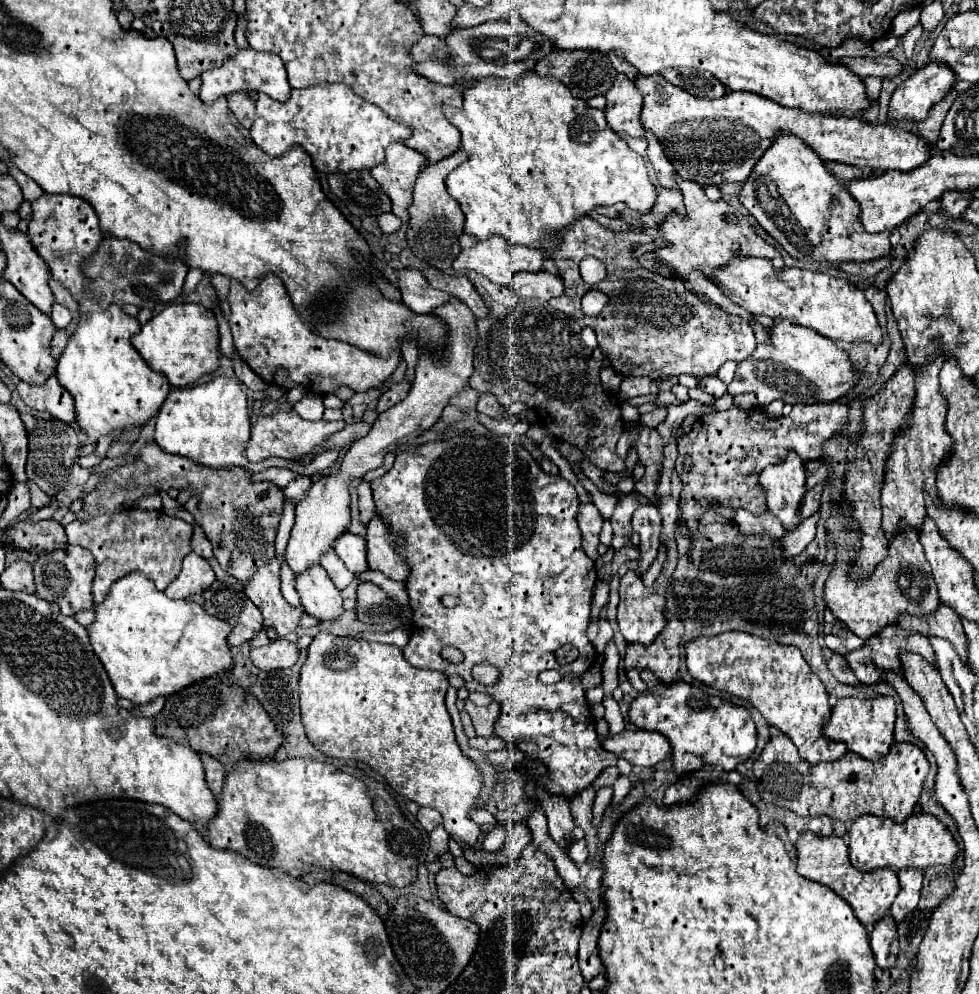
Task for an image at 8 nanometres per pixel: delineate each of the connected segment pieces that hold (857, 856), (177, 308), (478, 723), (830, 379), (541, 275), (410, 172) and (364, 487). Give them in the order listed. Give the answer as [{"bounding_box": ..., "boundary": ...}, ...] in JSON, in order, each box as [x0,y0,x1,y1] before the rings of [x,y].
[{"bounding_box":[848,814,958,872],"boundary":[[[912,814],[904,824],[892,824],[892,820],[880,820],[876,816],[860,816],[860,820],[854,820],[848,832],[848,848],[850,848],[850,862],[854,868],[860,872],[872,872],[876,868],[892,868],[894,872],[900,872],[902,868],[916,868],[916,870],[926,870],[930,866],[950,866],[956,860],[958,846],[948,832],[948,828],[936,820],[930,814]]]},{"bounding_box":[132,304,220,388],"boundary":[[[168,304],[160,314],[148,320],[142,330],[132,336],[132,346],[148,362],[148,366],[168,378],[176,388],[194,384],[198,378],[220,366],[220,332],[212,310],[200,304]]]},{"bounding_box":[464,700,500,736],"boundary":[[[466,700],[464,704],[466,704],[466,712],[472,716],[476,736],[492,736],[494,734],[494,722],[496,722],[496,718],[500,714],[500,704],[490,702],[484,708],[478,708],[470,700]]]},{"bounding_box":[728,320,860,408],"boundary":[[[776,320],[770,330],[770,344],[758,344],[756,352],[744,364],[738,364],[736,376],[732,384],[728,384],[728,392],[732,396],[754,392],[762,408],[772,400],[782,400],[784,404],[822,404],[846,396],[860,378],[848,352],[838,348],[834,340],[828,340],[810,328],[790,324],[788,320]]]},{"bounding_box":[512,272,564,300],"boundary":[[[518,272],[512,278],[512,290],[522,298],[540,298],[550,300],[564,294],[564,284],[560,276],[548,272]]]},{"bounding_box":[372,144,426,222],"boundary":[[[394,144],[386,150],[386,160],[372,168],[374,180],[388,192],[392,200],[392,212],[408,222],[408,206],[412,204],[412,186],[426,166],[426,160],[420,152],[406,148],[404,144]]]},{"bounding_box":[357,482,376,526],"boundary":[[[362,482],[362,484],[359,484],[357,487],[357,494],[360,522],[366,526],[366,524],[374,518],[374,512],[376,512],[370,484],[368,484],[368,482]]]}]

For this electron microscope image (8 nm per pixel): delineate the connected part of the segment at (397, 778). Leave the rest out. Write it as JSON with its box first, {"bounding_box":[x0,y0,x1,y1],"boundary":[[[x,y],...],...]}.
{"bounding_box":[300,632,482,846],"boundary":[[[318,632],[308,646],[308,658],[300,672],[300,712],[308,740],[322,754],[368,764],[372,770],[384,776],[392,790],[396,790],[400,796],[410,798],[418,806],[430,806],[438,810],[450,836],[458,836],[468,846],[474,846],[480,836],[480,826],[472,822],[468,814],[480,796],[482,774],[456,744],[452,720],[444,704],[448,686],[450,684],[444,674],[422,672],[420,668],[410,666],[398,646]]]}

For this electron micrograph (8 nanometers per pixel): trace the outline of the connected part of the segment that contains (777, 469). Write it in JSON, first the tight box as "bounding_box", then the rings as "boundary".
{"bounding_box":[760,452,806,530],"boundary":[[[790,452],[778,466],[766,466],[760,474],[760,486],[764,488],[768,510],[778,516],[786,530],[800,526],[800,504],[806,492],[806,468],[802,460]]]}

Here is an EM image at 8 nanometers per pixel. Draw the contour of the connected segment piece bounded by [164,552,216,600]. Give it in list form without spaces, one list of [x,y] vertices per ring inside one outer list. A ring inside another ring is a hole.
[[[190,552],[184,558],[184,566],[180,576],[166,588],[166,596],[168,598],[176,598],[176,600],[184,600],[192,594],[204,592],[206,588],[210,588],[210,584],[214,582],[214,572],[208,564],[206,558],[198,556],[196,552]]]

